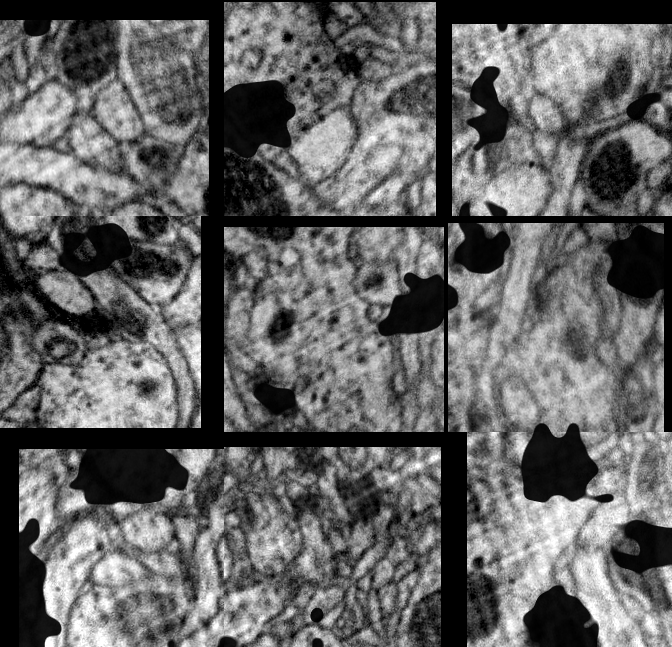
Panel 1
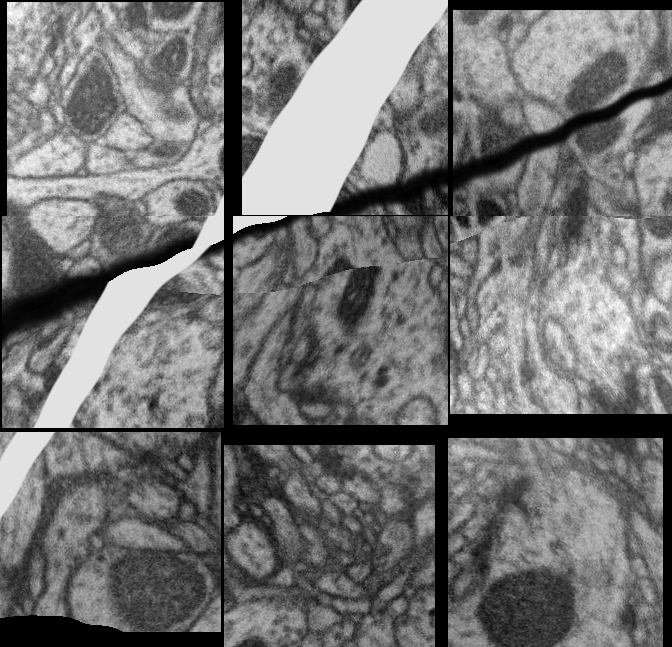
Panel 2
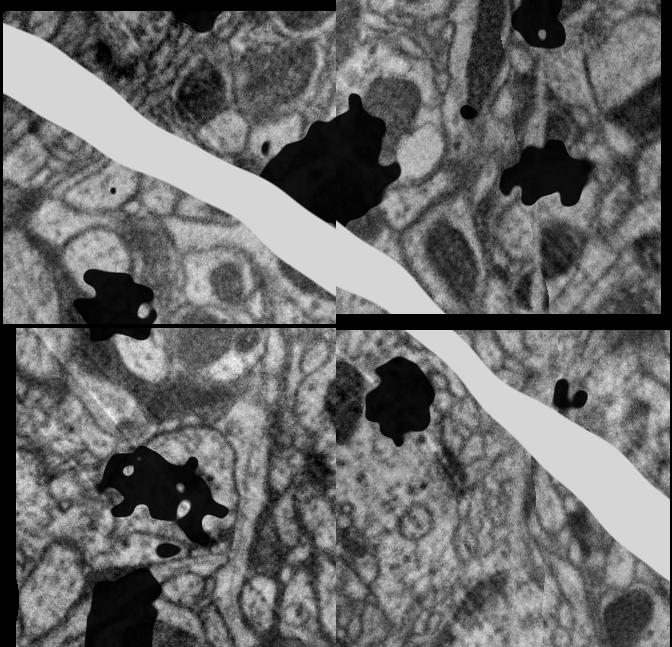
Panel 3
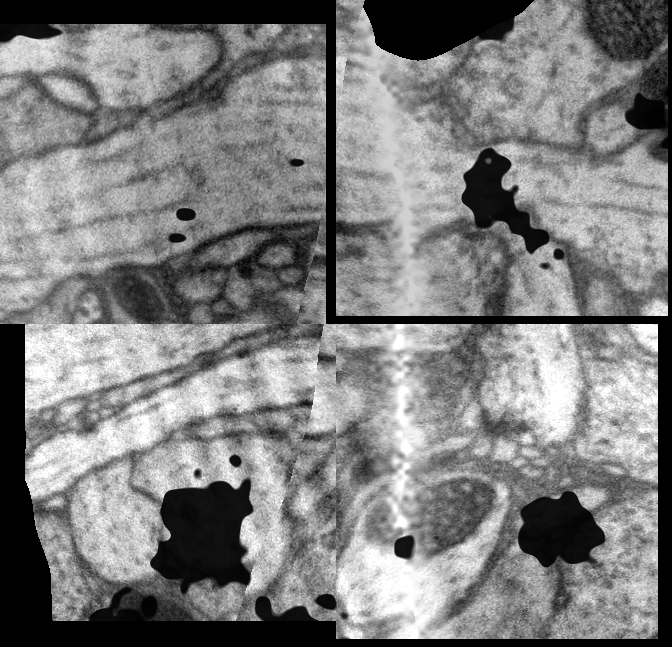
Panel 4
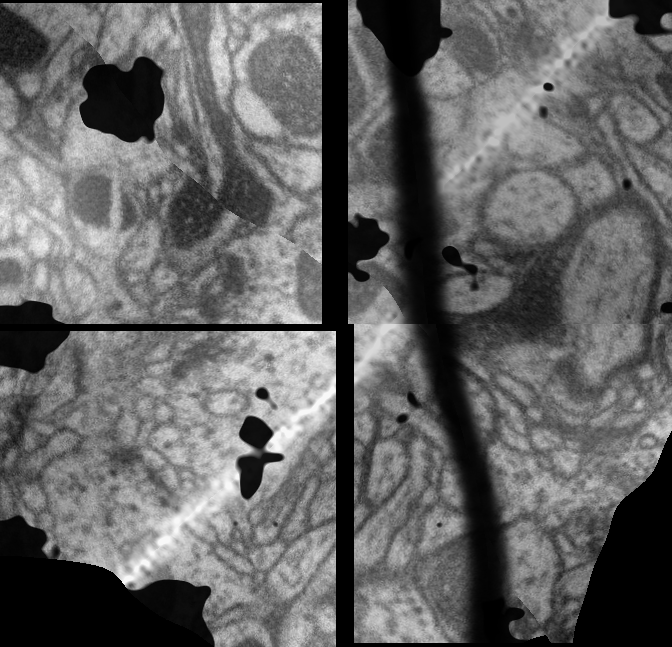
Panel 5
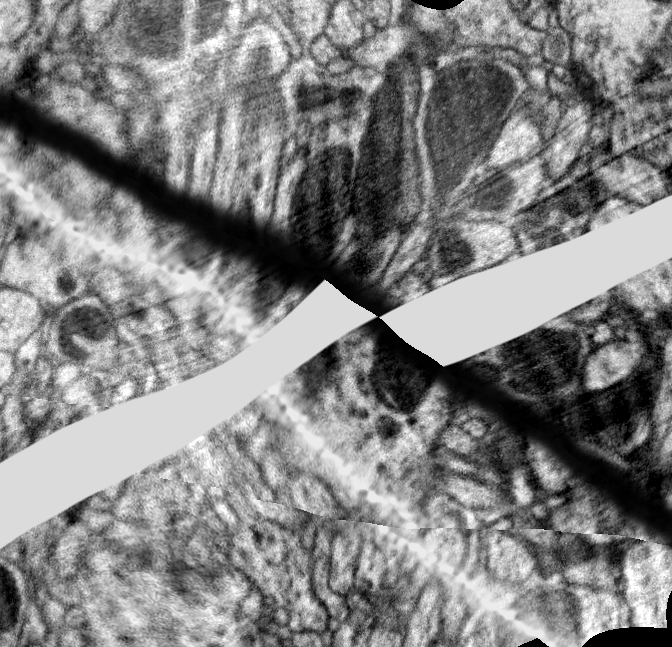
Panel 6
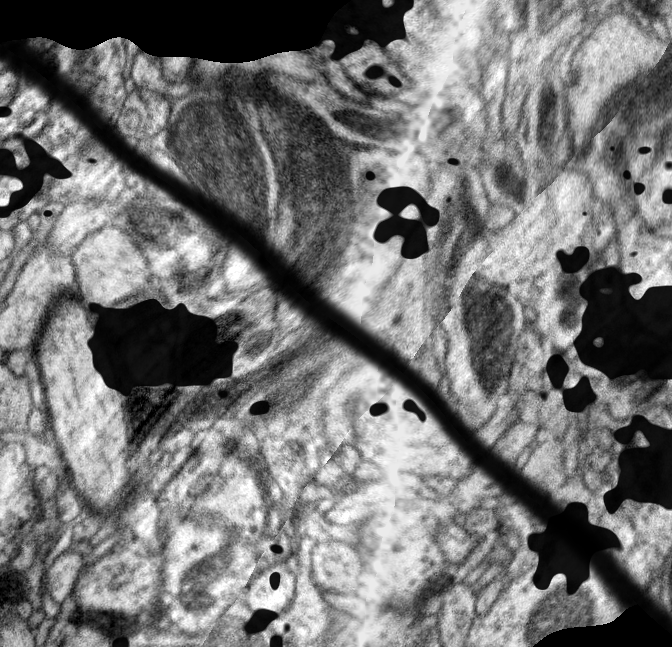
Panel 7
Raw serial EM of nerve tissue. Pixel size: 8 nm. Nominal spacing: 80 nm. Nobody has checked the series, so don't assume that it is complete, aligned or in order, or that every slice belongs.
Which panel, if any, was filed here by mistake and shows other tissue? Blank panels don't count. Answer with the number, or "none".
4

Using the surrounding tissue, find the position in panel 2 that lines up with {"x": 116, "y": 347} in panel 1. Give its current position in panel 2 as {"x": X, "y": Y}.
{"x": 183, "y": 321}

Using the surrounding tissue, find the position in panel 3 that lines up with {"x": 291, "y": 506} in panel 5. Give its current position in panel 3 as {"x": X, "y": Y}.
{"x": 330, "y": 623}

